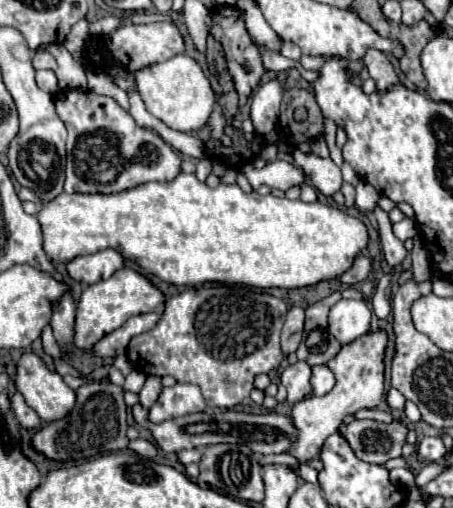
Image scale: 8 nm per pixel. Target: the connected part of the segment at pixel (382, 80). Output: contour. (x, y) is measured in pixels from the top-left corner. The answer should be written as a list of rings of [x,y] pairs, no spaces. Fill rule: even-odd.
[[[367,48],[363,60],[365,60],[365,66],[367,66],[367,70],[369,70],[369,76],[375,78],[379,92],[381,92],[381,90],[387,90],[393,82],[399,80],[397,74],[393,72],[393,66],[391,66],[389,58],[387,58],[381,50],[377,50],[377,48]]]

